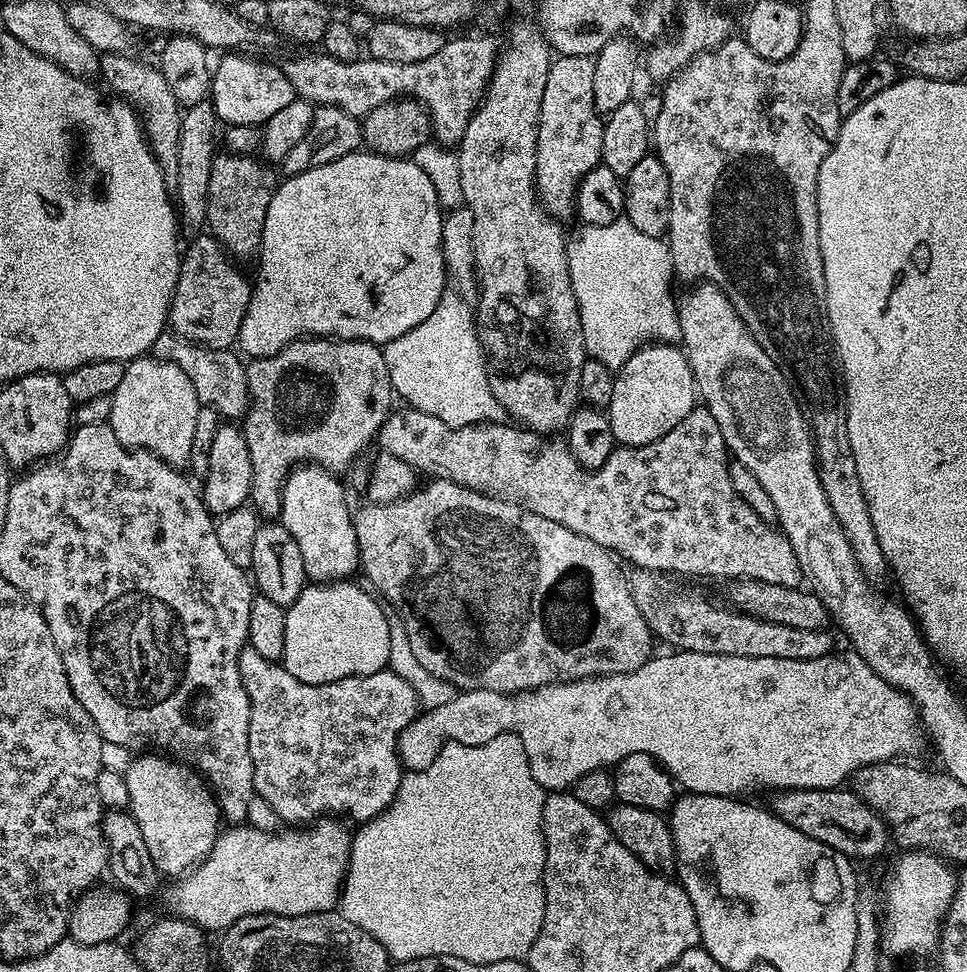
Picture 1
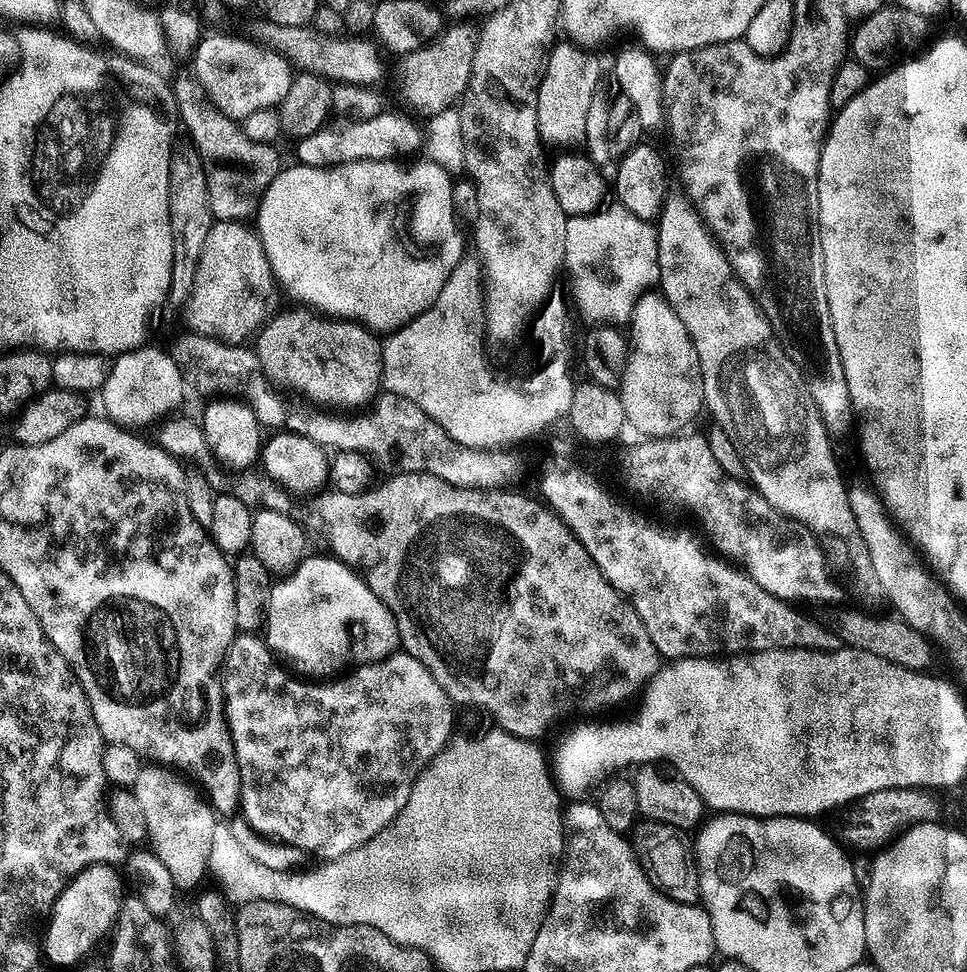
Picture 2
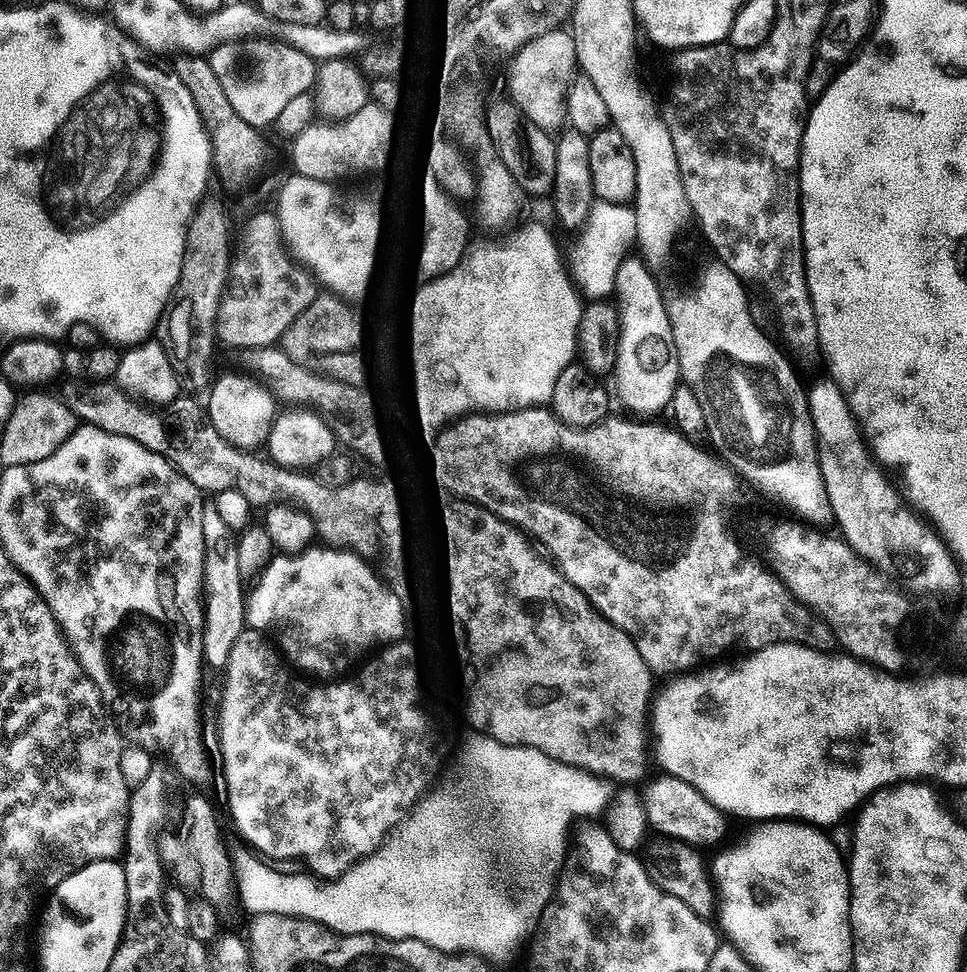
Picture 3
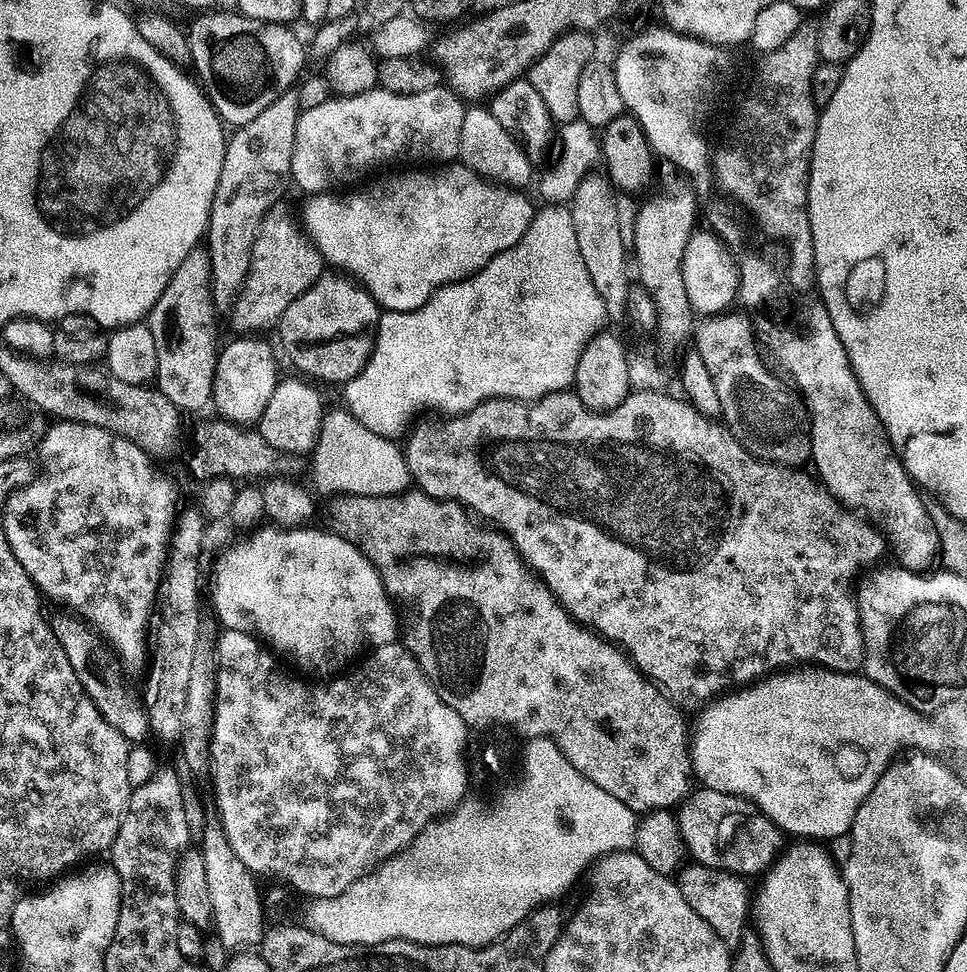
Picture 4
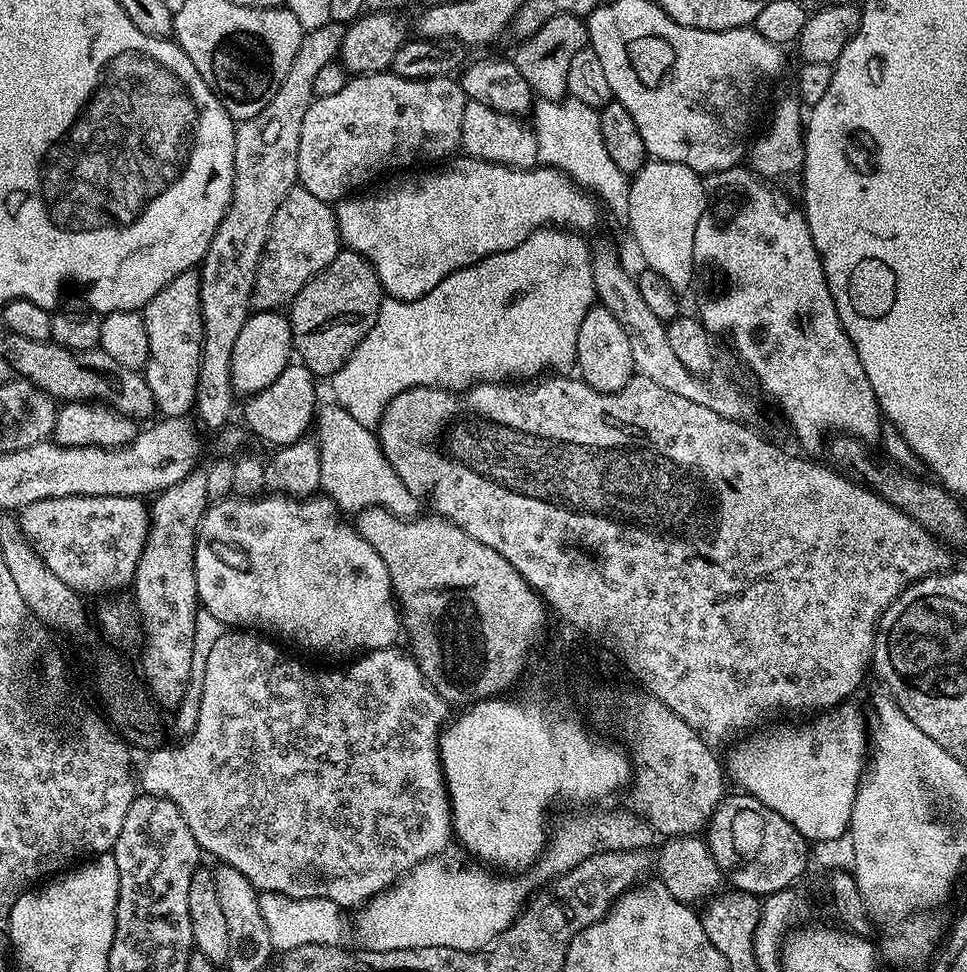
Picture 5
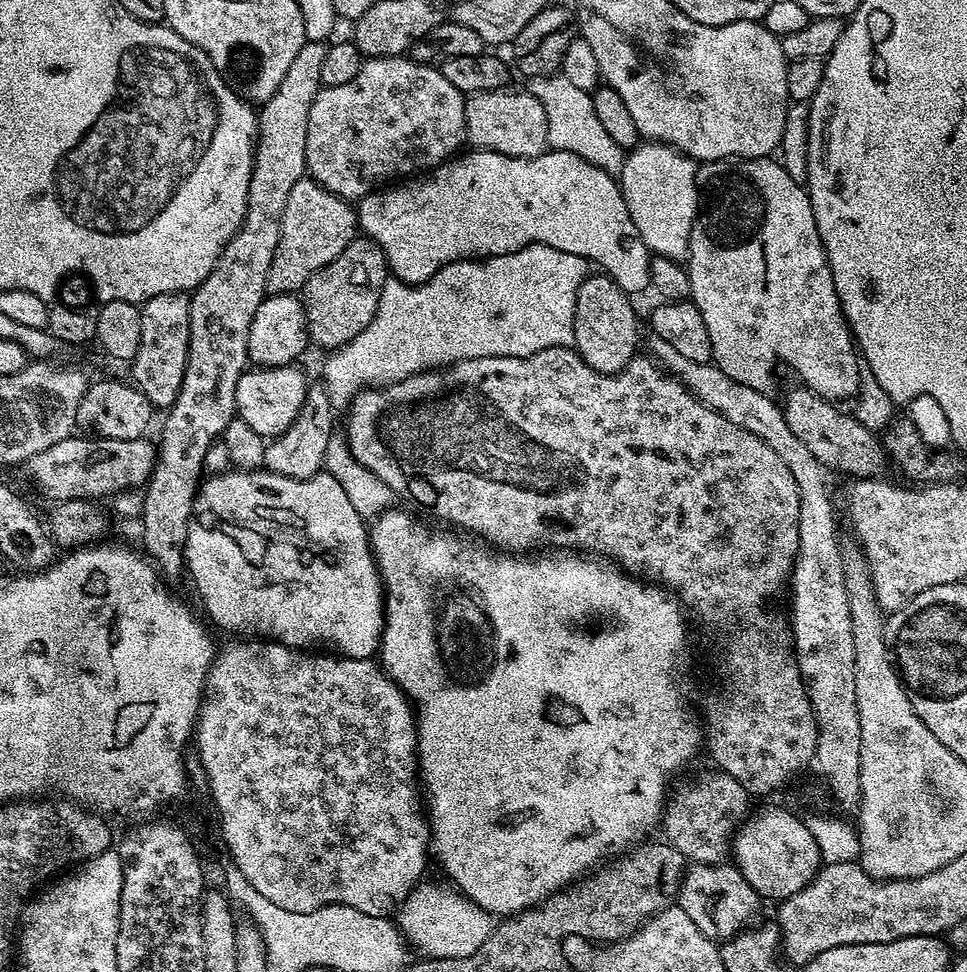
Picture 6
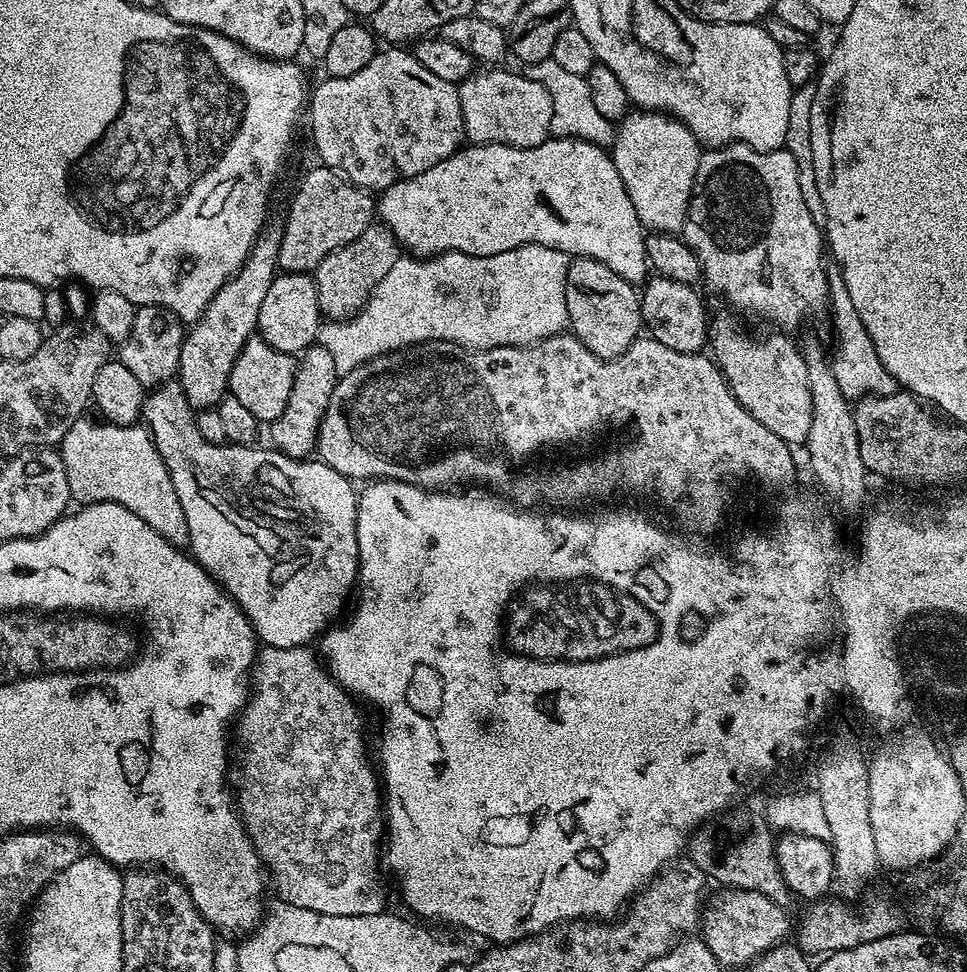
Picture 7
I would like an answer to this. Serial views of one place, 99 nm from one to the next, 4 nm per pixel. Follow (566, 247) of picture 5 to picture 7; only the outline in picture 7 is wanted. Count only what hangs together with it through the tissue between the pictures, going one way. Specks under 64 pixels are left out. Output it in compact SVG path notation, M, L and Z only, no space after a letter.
M537 244L518 246L514 250L506 250L502 254L489 256L471 256L461 252L444 252L440 256L431 258L413 258L411 255L401 255L398 262L386 273L386 278L374 286L370 298L364 307L352 317L351 320L333 320L321 323L320 332L316 336L316 343L330 350L334 358L337 373L343 374L354 370L359 364L374 360L379 356L388 356L391 352L403 352L415 348L418 344L428 344L432 340L445 340L451 344L460 344L463 348L497 348L498 346L522 346L523 344L536 344L551 336L559 336L569 327L568 311L566 310L566 286L568 285L568 266L570 257L562 250L554 250Z

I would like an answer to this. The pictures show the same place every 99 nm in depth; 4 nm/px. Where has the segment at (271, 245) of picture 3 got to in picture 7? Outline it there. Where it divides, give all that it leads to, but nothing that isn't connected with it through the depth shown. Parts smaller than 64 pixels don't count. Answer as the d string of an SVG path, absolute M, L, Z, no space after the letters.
M315 167L301 178L288 204L288 217L282 223L278 250L281 273L315 273L317 266L334 254L334 250L346 246L346 242L354 242L354 238L374 222L374 200L365 189L345 180L333 168Z

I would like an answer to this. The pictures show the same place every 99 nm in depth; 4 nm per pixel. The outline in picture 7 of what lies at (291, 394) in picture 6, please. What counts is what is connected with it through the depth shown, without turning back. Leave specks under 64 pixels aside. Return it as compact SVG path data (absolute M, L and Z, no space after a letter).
M253 334L242 346L242 354L234 362L234 370L230 374L228 383L230 394L254 414L254 418L261 422L276 420L286 410L286 402L290 399L290 388L294 386L296 374L297 357L291 352L274 350L259 336Z

